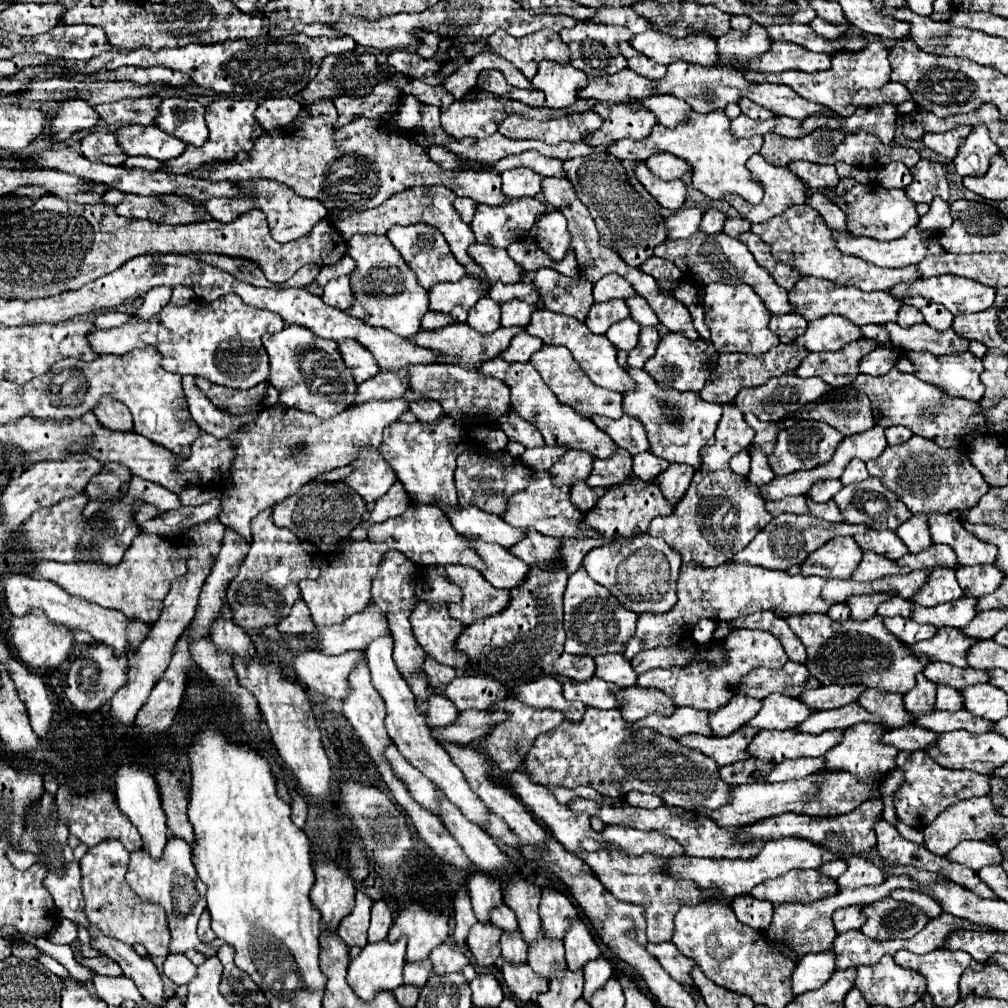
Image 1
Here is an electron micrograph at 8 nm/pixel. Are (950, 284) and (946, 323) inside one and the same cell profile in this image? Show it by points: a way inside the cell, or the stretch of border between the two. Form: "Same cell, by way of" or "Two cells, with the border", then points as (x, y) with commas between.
Two cells, with the border (903, 301), (906, 297), (920, 296), (928, 299), (928, 301), (932, 301), (932, 303), (943, 305), (955, 316)

